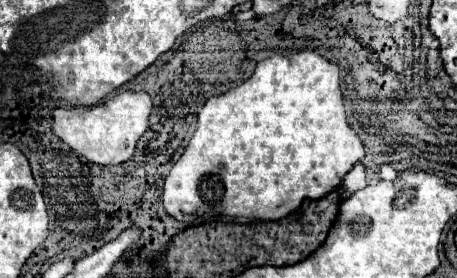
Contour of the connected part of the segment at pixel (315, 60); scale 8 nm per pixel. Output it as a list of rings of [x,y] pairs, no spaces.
[[[298,50],[298,52],[288,52],[288,54],[272,54],[264,60],[260,60],[252,72],[252,76],[242,82],[238,88],[232,88],[220,96],[214,96],[210,100],[206,100],[206,104],[202,106],[200,114],[198,114],[198,126],[194,136],[190,138],[184,154],[180,156],[180,160],[172,166],[170,174],[164,180],[164,192],[162,192],[162,206],[164,210],[184,222],[184,224],[192,224],[198,220],[212,220],[218,216],[232,216],[232,218],[250,218],[250,220],[276,220],[276,218],[284,218],[290,212],[294,212],[306,198],[324,198],[326,194],[330,194],[332,190],[336,190],[342,182],[342,176],[358,162],[364,158],[364,144],[358,138],[358,134],[350,128],[348,118],[346,118],[346,108],[344,108],[344,96],[340,90],[340,68],[330,62],[328,58],[324,58],[322,54],[318,54],[316,50]]]

